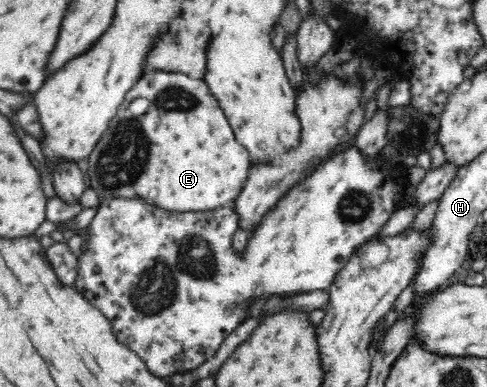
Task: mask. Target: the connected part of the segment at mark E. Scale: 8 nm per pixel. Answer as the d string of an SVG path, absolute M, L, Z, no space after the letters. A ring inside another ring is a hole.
M153 70L127 91L119 105L117 116L113 117L87 162L87 176L90 188L105 198L140 198L147 204L155 204L171 212L205 212L233 202L243 190L249 176L247 150L237 142L223 110L209 92L203 80L193 80L183 74ZM135 98L147 98L149 110L143 116L133 116L129 104Z

